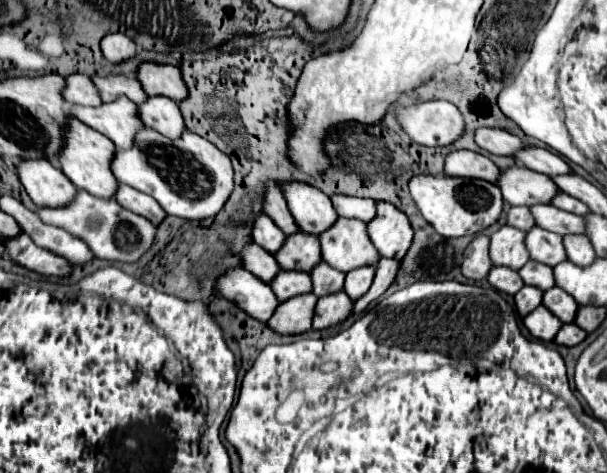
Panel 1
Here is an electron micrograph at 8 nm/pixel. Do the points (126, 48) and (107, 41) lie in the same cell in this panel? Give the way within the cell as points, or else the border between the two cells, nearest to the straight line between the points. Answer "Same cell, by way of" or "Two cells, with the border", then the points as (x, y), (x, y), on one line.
Same cell, by way of (116, 41)

